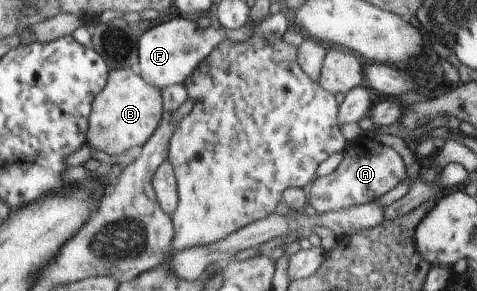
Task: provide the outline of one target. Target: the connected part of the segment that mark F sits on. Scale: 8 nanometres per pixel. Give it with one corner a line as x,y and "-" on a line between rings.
173,18
168,22
163,22
143,34
137,42
138,65
136,71
139,71
141,78
149,86
157,87
157,90
169,86
169,84
182,84
191,77
191,72
203,64
225,40
233,42
245,42
253,36
256,26
246,25
239,29
228,29
221,27
219,30
210,26
201,28
189,18

